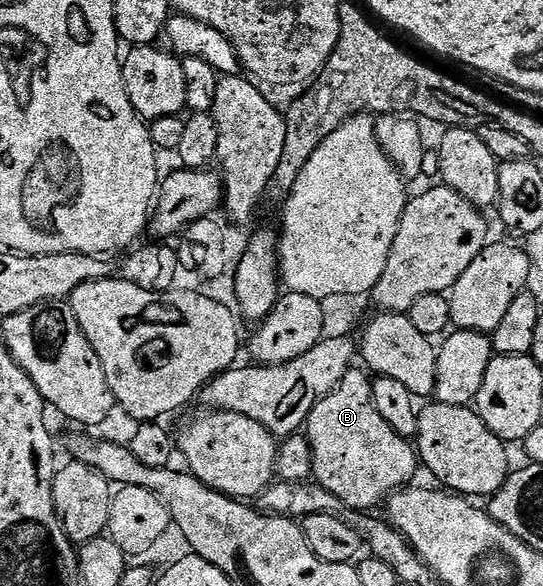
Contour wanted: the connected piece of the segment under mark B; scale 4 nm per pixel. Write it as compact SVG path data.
M358 368L348 369L341 383L337 383L337 387L329 395L315 404L313 411L307 416L305 436L313 447L314 480L337 495L337 499L341 499L341 503L345 503L350 509L371 511L378 501L386 502L392 493L404 488L410 482L407 480L414 475L415 468L420 468L421 462L416 446L408 438L397 435L397 431L393 431L393 427L389 427L389 423L381 419L381 411L377 411L373 403L372 378L362 368Z

